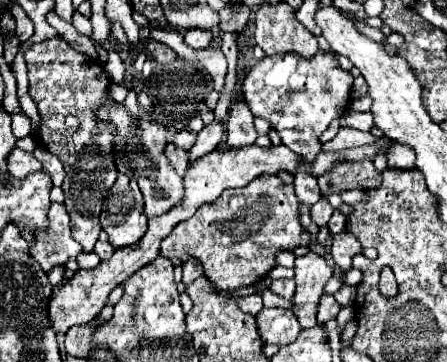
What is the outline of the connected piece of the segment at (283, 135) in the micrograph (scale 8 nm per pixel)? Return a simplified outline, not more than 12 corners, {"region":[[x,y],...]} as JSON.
{"region":[[332,53],[260,59],[242,91],[306,167],[354,77]]}

